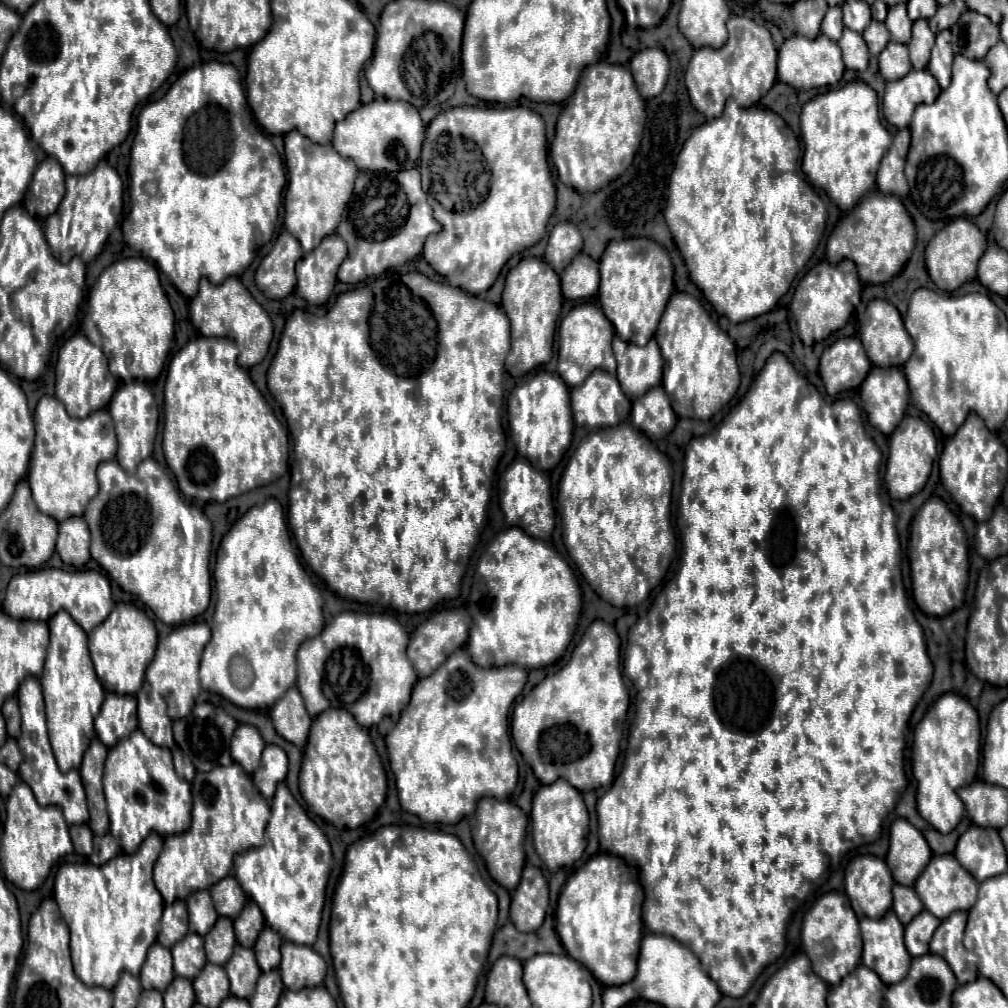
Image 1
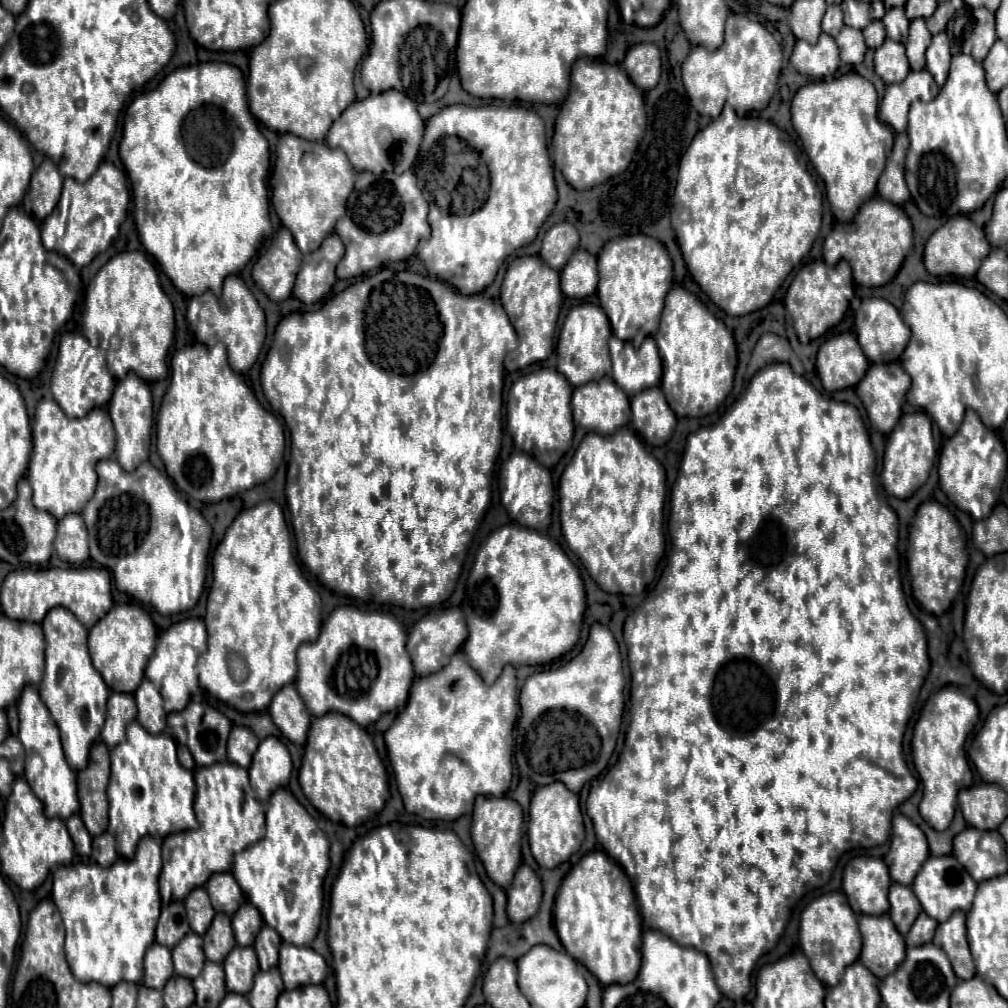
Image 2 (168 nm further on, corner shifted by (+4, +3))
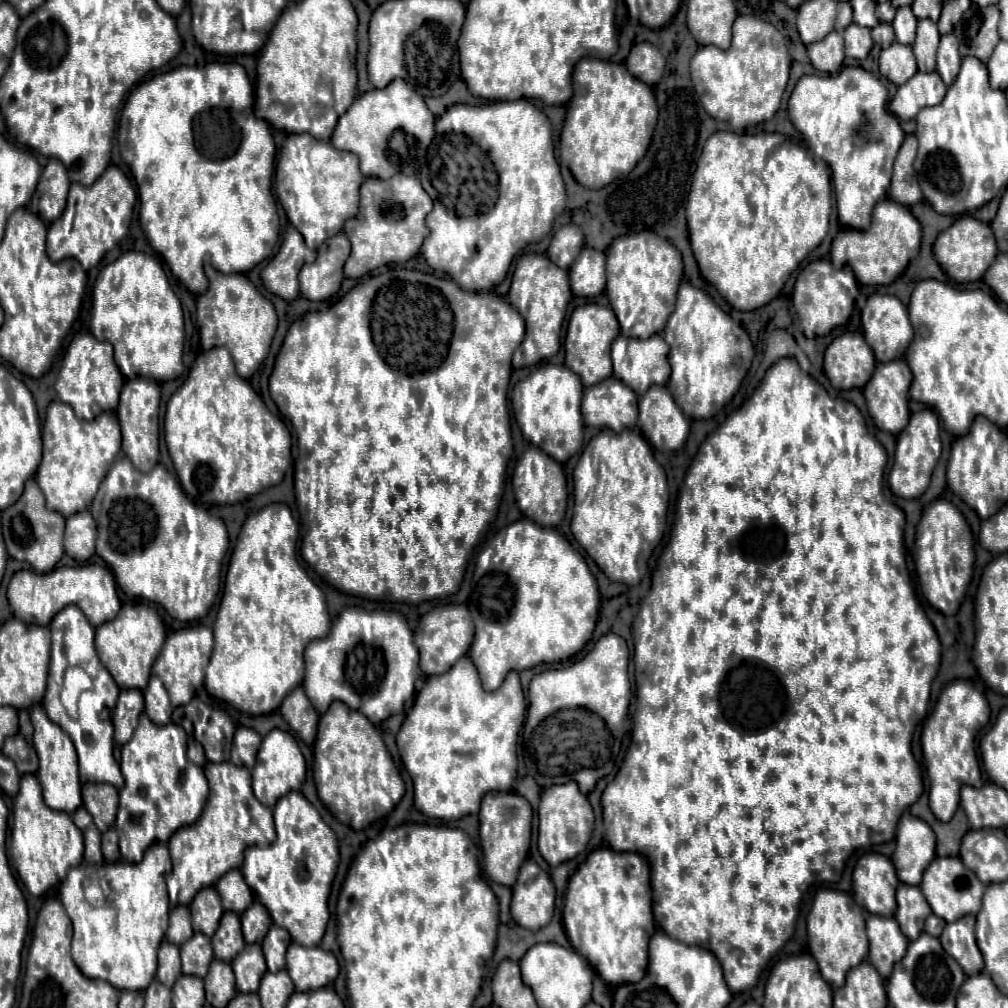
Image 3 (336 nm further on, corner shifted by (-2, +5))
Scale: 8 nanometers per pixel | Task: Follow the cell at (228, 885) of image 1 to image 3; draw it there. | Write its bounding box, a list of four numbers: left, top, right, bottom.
[215,869,253,913]

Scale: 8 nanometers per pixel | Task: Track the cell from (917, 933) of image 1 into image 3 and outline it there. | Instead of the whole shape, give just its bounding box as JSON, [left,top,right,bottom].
[925,915,945,937]

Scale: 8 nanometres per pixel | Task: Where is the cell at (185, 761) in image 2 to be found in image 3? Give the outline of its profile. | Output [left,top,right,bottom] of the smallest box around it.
[187,739,207,765]

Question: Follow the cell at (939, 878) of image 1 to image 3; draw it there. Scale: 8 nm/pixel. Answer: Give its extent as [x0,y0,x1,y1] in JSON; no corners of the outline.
[919,857,985,923]

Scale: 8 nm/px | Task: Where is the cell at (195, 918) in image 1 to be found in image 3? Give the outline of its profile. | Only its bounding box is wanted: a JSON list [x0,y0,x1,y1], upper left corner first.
[189,887,223,937]

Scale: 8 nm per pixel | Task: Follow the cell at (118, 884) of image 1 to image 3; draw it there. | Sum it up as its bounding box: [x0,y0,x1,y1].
[61,843,171,991]

